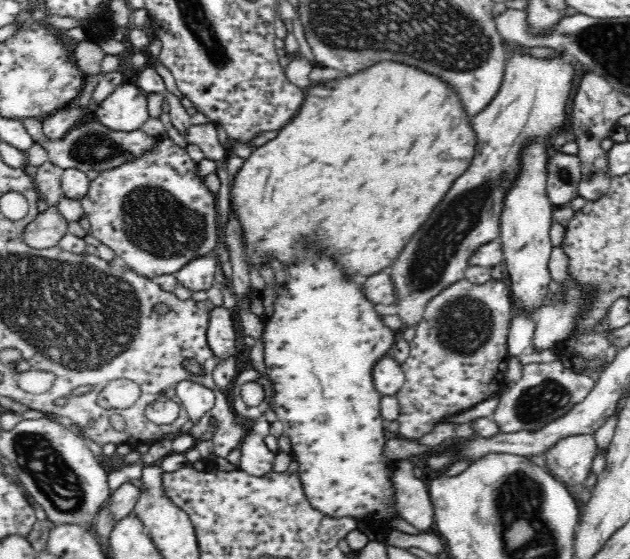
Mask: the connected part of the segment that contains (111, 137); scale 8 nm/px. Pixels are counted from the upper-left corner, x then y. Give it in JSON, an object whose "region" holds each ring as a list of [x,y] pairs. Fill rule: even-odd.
{"region":[[[92,117],[82,125],[69,129],[63,140],[59,140],[55,144],[47,144],[45,148],[49,153],[49,161],[63,170],[75,168],[85,173],[94,170],[103,174],[109,170],[117,170],[125,163],[143,158],[143,155],[152,151],[159,141],[160,139],[149,136],[141,129],[133,132],[113,131]]]}

